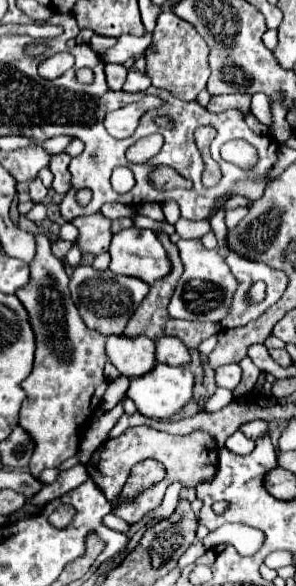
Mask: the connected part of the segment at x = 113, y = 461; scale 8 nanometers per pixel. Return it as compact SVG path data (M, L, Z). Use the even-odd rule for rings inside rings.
M146 426L128 428L118 438L106 440L92 454L92 460L86 464L90 478L96 482L96 486L102 490L106 500L112 504L112 514L120 516L128 524L142 520L148 510L156 508L162 502L162 496L164 496L168 484L178 480L178 482L182 482L182 486L196 486L204 480L212 480L216 474L216 466L218 466L218 446L208 432L194 430L186 436L172 436L172 434L166 434L166 432L160 432L154 428L146 428ZM146 458L162 462L166 466L166 478L162 482L154 484L152 488L140 492L136 498L122 498L120 492L130 474L130 468Z

